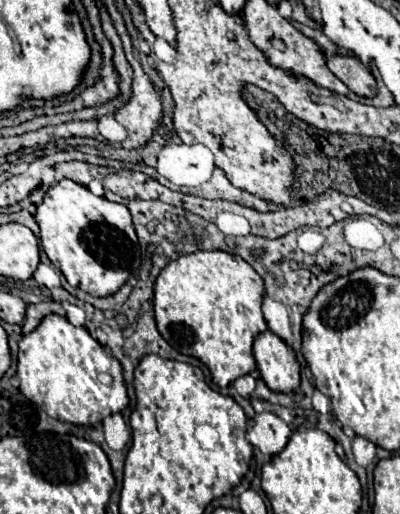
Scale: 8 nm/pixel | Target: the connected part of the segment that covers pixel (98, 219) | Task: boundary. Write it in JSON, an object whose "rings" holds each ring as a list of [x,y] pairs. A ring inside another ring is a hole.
{"rings":[[[68,178],[54,184],[46,192],[42,204],[38,204],[34,218],[36,218],[36,224],[40,226],[42,248],[48,254],[48,258],[52,260],[52,264],[62,270],[62,274],[66,276],[66,280],[72,286],[88,292],[90,296],[110,296],[110,294],[118,292],[118,288],[128,280],[130,274],[134,274],[134,270],[140,264],[138,238],[136,238],[128,208],[124,204],[116,204],[106,198],[94,196],[82,184],[76,184]]]}

